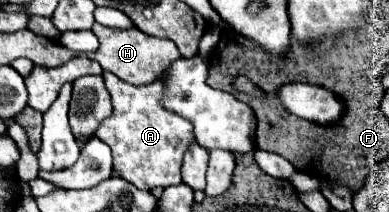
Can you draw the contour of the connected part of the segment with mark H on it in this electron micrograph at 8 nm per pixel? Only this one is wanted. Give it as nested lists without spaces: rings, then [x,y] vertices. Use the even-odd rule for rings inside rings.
[[[95,22],[93,30],[95,30],[95,36],[99,36],[99,50],[95,54],[83,54],[83,56],[97,60],[103,70],[113,72],[117,78],[121,78],[123,82],[129,82],[133,86],[143,86],[143,84],[151,84],[155,80],[159,80],[159,76],[167,70],[171,60],[179,58],[179,52],[171,40],[143,34],[137,28],[113,30],[113,28],[107,28],[107,26],[101,26]]]

